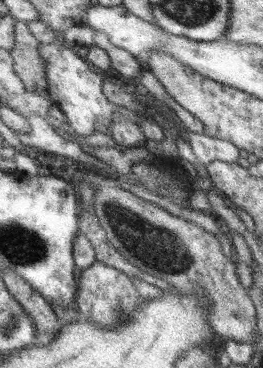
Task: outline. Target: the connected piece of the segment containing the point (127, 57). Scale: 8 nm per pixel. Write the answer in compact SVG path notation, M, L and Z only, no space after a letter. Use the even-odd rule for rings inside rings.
M93 29L93 32L95 32L93 45L103 48L108 53L112 72L119 72L123 77L134 79L137 83L137 76L145 69L145 66L126 49L113 45L105 32L97 31L97 29Z

